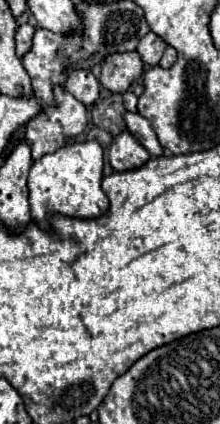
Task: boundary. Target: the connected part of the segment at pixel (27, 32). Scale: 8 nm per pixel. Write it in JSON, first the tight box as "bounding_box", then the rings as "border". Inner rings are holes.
{"bounding_box":[16,23,36,57],"border":[[[24,23],[24,25],[18,27],[18,31],[16,31],[16,55],[18,57],[24,57],[32,49],[34,31],[36,29],[32,25],[28,25],[28,23]]]}

